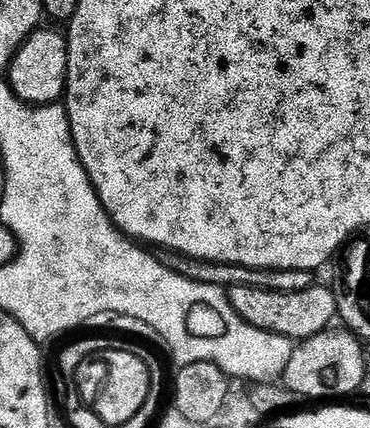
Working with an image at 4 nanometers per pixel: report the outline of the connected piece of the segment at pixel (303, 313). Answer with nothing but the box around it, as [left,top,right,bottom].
[228,284,339,340]

